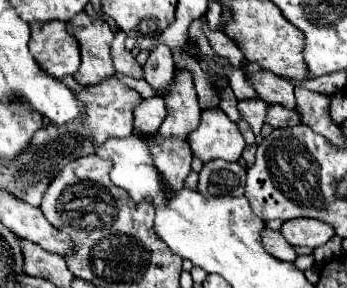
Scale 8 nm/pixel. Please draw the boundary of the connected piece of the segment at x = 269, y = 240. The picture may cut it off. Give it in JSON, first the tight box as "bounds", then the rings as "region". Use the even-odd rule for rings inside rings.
{"bounds":[262,228,296,262],"region":[[[264,228],[262,230],[262,246],[268,254],[272,254],[278,260],[284,260],[284,262],[294,262],[296,260],[294,248],[290,244],[286,244],[286,240],[280,232]]]}

